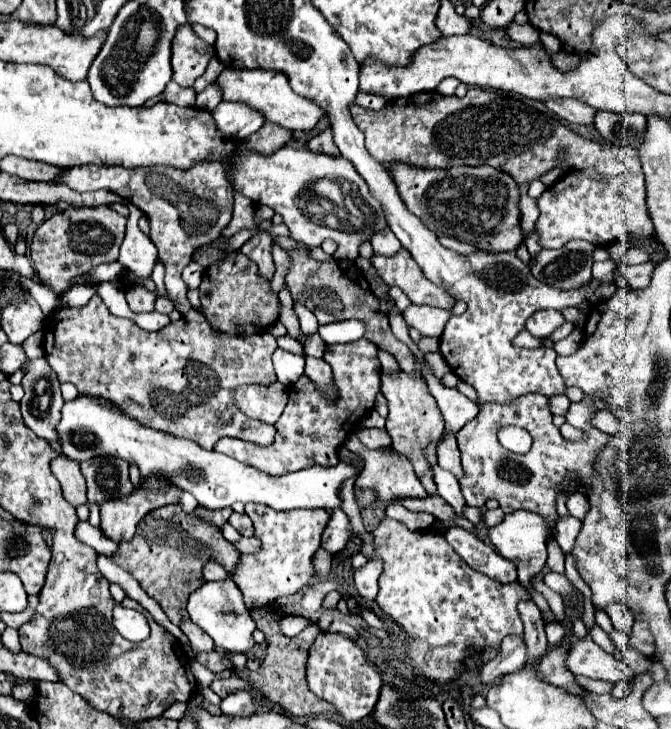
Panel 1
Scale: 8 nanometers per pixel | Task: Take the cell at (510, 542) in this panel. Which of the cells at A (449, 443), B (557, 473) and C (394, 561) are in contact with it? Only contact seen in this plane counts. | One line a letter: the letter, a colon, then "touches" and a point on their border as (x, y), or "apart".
A: apart
B: touches (530, 511)
C: touches (526, 588)

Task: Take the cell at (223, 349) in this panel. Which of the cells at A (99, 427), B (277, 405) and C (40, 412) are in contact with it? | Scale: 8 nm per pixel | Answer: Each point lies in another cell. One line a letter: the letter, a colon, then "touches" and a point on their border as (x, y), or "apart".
A: touches (146, 425)
B: touches (241, 411)
C: touches (51, 368)

